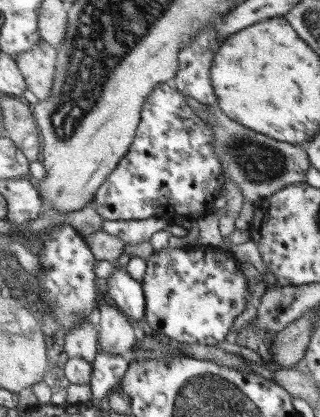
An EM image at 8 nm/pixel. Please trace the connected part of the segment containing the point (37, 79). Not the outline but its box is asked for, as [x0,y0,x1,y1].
[17,39,58,100]

